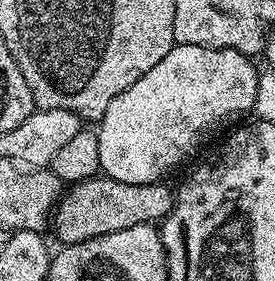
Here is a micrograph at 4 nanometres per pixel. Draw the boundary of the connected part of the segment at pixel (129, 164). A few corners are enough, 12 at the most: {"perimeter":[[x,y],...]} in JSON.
{"perimeter":[[177,44],[96,129],[101,172],[164,181],[232,116],[259,68]]}

